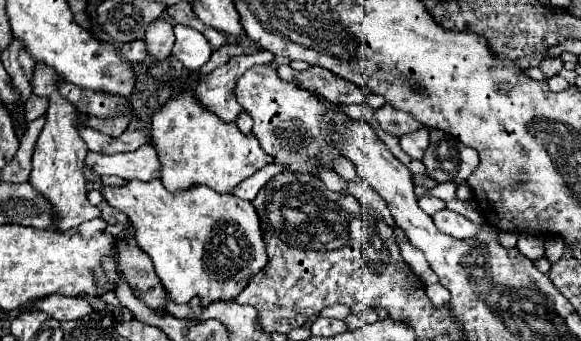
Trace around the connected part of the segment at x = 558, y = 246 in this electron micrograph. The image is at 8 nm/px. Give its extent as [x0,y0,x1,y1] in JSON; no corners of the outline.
[544,236,565,263]

